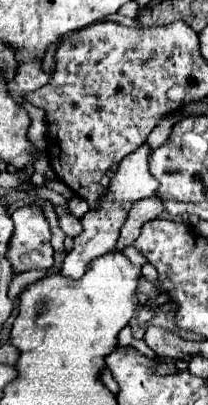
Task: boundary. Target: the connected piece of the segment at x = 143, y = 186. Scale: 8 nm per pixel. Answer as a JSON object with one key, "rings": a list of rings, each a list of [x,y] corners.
{"rings":[[[143,145],[143,149],[137,149],[135,153],[125,157],[125,161],[121,161],[115,177],[111,179],[111,185],[107,189],[107,195],[103,199],[101,209],[89,211],[81,219],[83,233],[75,237],[75,249],[71,253],[67,253],[61,275],[69,277],[69,279],[81,279],[85,274],[87,265],[93,259],[97,259],[97,257],[101,257],[101,255],[115,249],[115,243],[119,239],[119,231],[121,231],[121,227],[125,223],[125,217],[127,217],[129,209],[133,207],[133,203],[141,201],[145,197],[155,197],[157,179],[149,173],[149,155],[151,155],[151,149],[147,145]]]}

